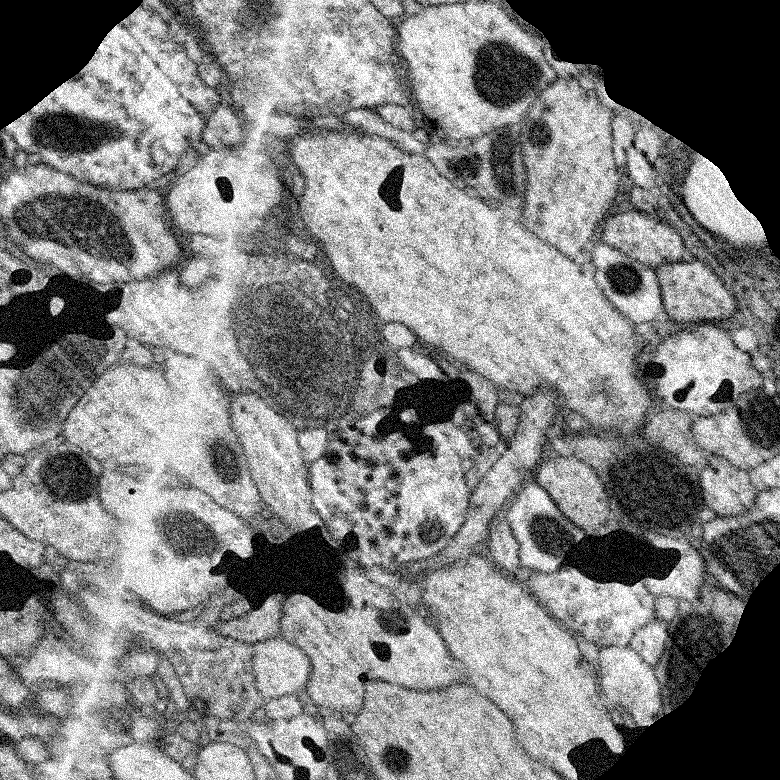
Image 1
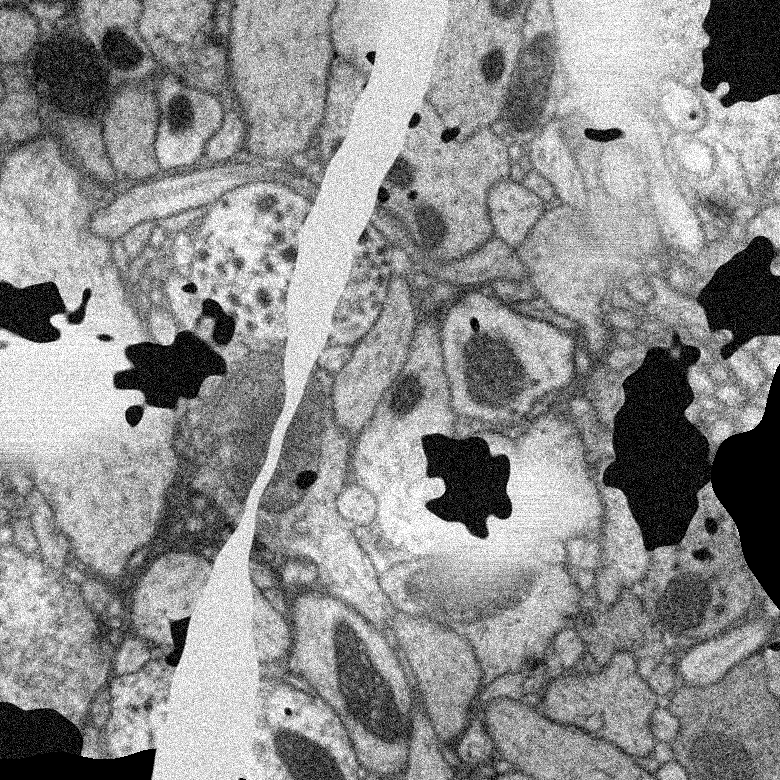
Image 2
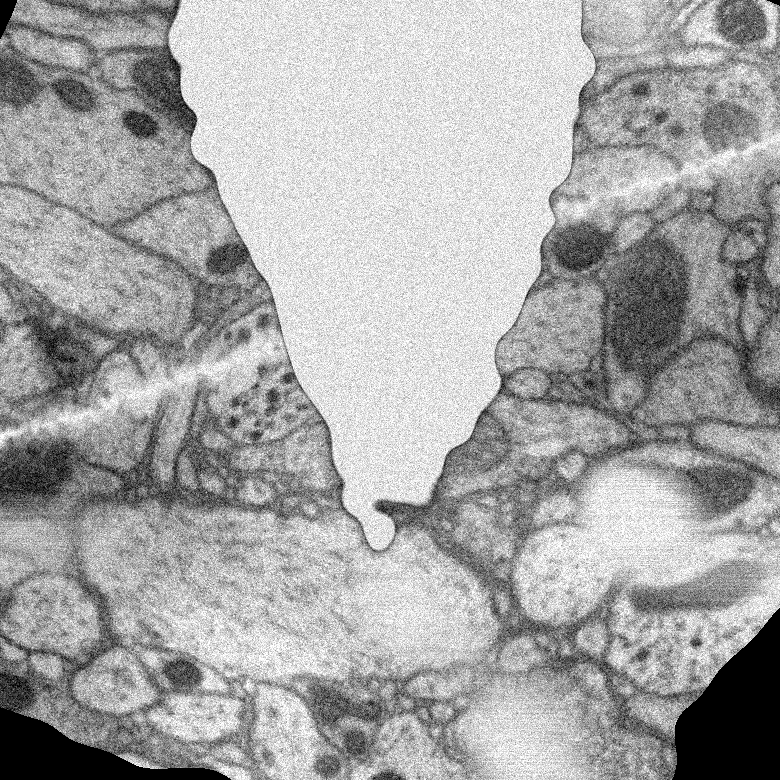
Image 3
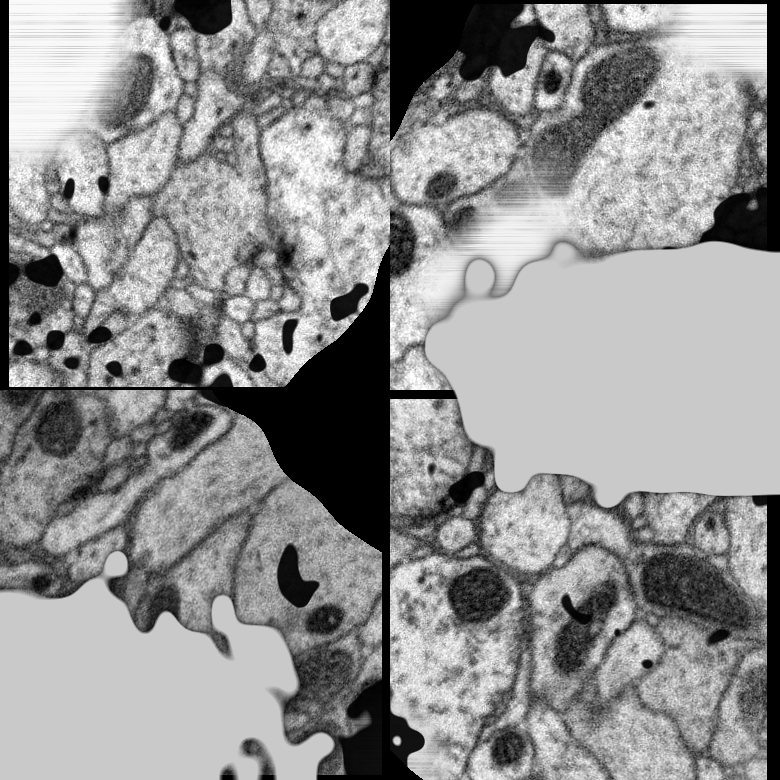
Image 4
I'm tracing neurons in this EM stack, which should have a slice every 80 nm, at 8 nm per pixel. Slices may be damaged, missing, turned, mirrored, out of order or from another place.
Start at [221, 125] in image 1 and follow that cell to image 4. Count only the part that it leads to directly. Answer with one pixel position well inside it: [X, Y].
[455, 534]

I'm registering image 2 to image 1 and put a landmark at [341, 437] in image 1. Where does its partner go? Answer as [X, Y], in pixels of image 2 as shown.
[276, 336]

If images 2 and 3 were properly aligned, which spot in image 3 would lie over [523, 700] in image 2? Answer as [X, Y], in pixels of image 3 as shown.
[773, 310]

